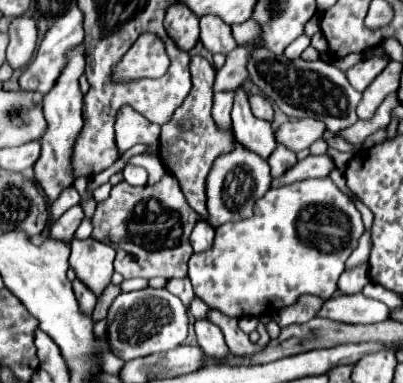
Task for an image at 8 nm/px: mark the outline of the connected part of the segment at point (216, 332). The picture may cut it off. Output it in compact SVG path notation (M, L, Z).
M195 320L195 334L201 350L207 352L207 356L223 356L223 352L229 352L221 330L209 320Z

